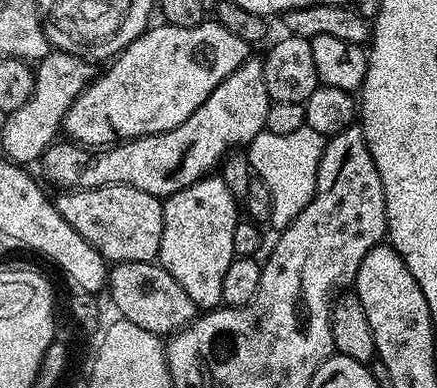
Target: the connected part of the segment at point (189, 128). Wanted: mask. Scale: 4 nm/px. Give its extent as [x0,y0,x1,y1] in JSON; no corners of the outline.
[40,56,270,200]

